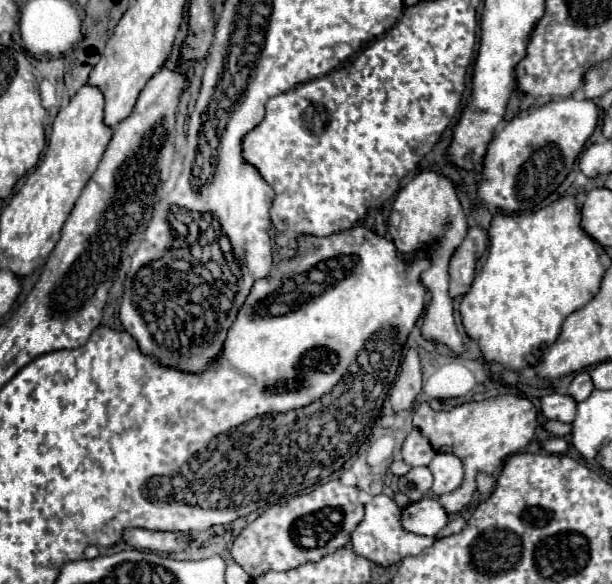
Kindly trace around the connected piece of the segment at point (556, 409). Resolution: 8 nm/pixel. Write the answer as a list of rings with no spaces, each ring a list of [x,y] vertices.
[[[553,392],[545,398],[541,398],[541,414],[547,420],[559,420],[559,422],[569,424],[575,418],[575,408],[577,408],[577,402],[567,394]]]

